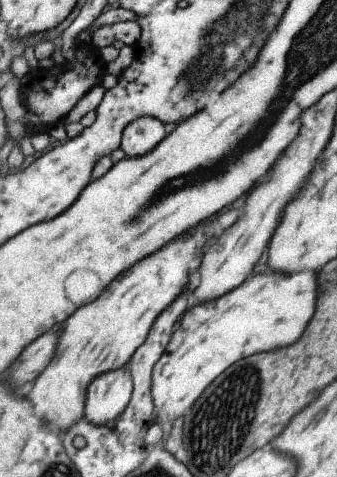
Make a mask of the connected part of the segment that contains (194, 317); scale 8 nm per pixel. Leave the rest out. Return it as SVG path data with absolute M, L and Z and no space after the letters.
M266 269L250 275L240 287L187 309L151 371L154 423L171 424L182 417L220 371L238 359L294 343L315 310L316 275L312 271L290 275Z

